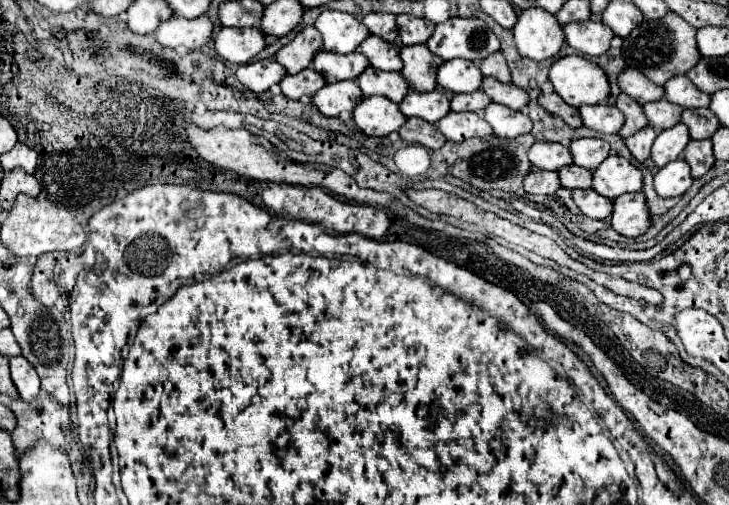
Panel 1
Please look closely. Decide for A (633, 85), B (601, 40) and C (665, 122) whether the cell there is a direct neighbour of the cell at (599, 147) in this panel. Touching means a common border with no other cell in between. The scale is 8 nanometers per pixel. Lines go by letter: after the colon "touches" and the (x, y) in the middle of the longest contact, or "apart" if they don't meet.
A: apart
B: apart
C: apart

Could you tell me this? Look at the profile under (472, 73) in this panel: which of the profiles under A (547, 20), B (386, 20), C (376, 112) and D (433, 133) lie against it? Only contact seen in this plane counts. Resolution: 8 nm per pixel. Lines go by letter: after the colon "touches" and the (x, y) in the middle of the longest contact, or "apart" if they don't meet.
A: apart
B: apart
C: apart
D: apart

